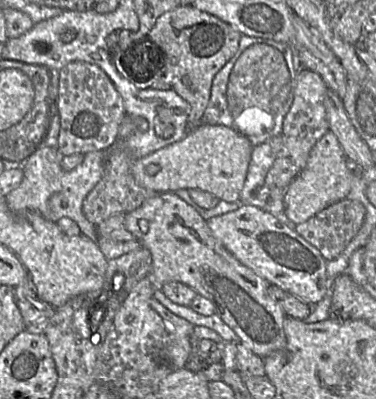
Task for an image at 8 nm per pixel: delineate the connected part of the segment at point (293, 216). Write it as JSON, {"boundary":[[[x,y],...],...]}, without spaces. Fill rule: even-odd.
{"boundary":[[[329,130],[312,148],[305,167],[286,188],[284,195],[284,212],[292,226],[297,226],[316,215],[326,207],[345,199],[351,189],[351,166],[335,136]]]}

